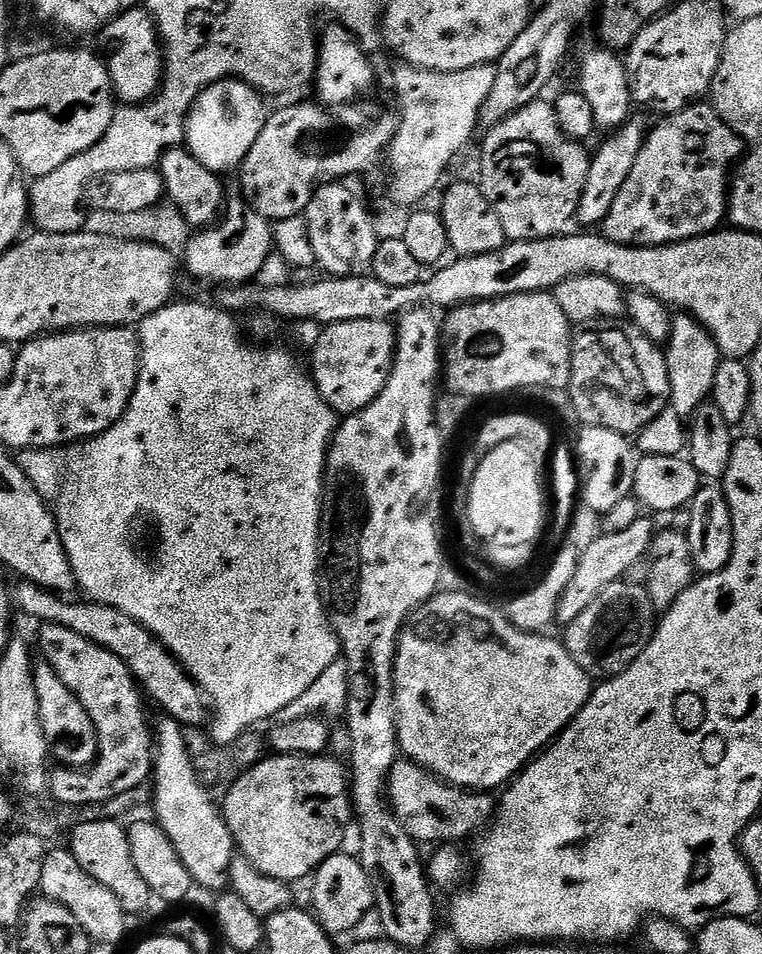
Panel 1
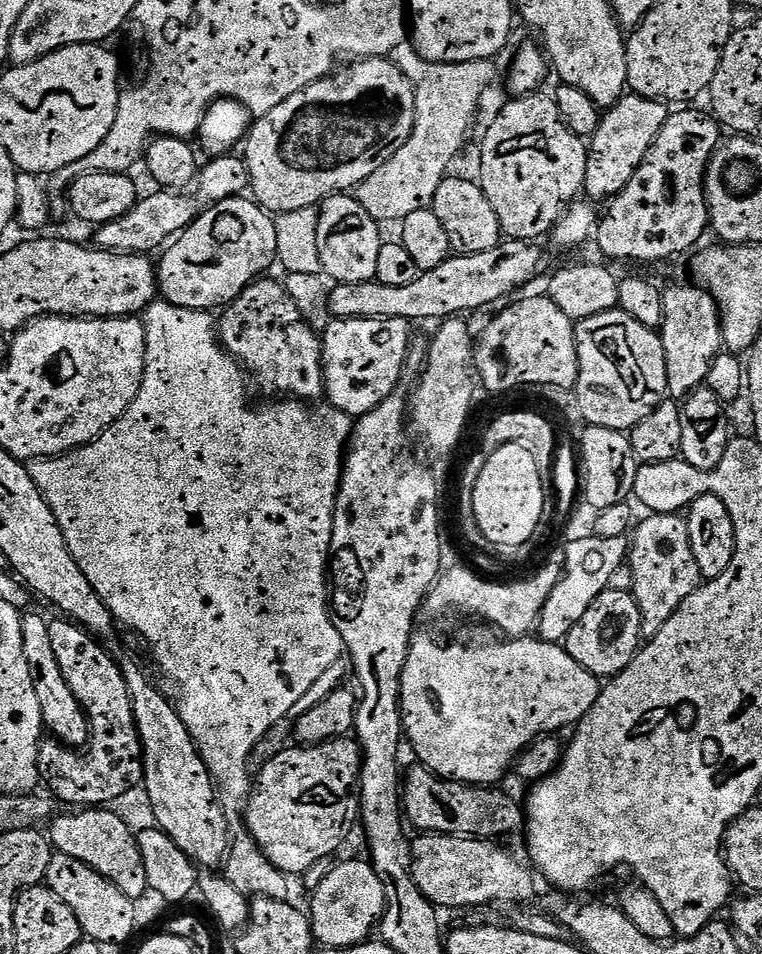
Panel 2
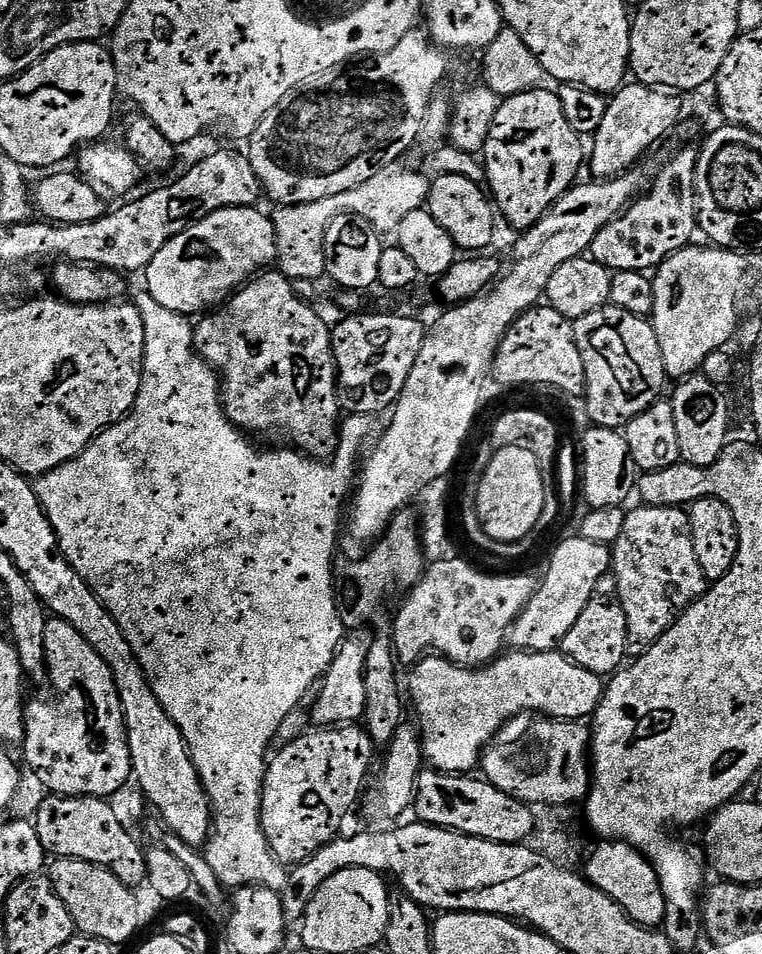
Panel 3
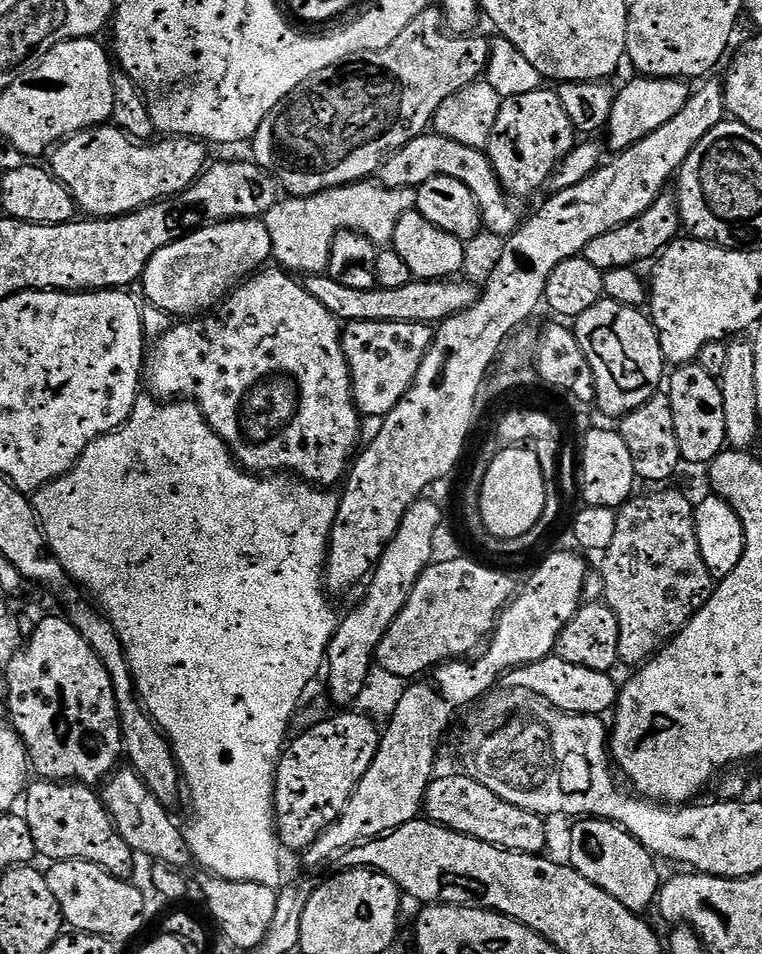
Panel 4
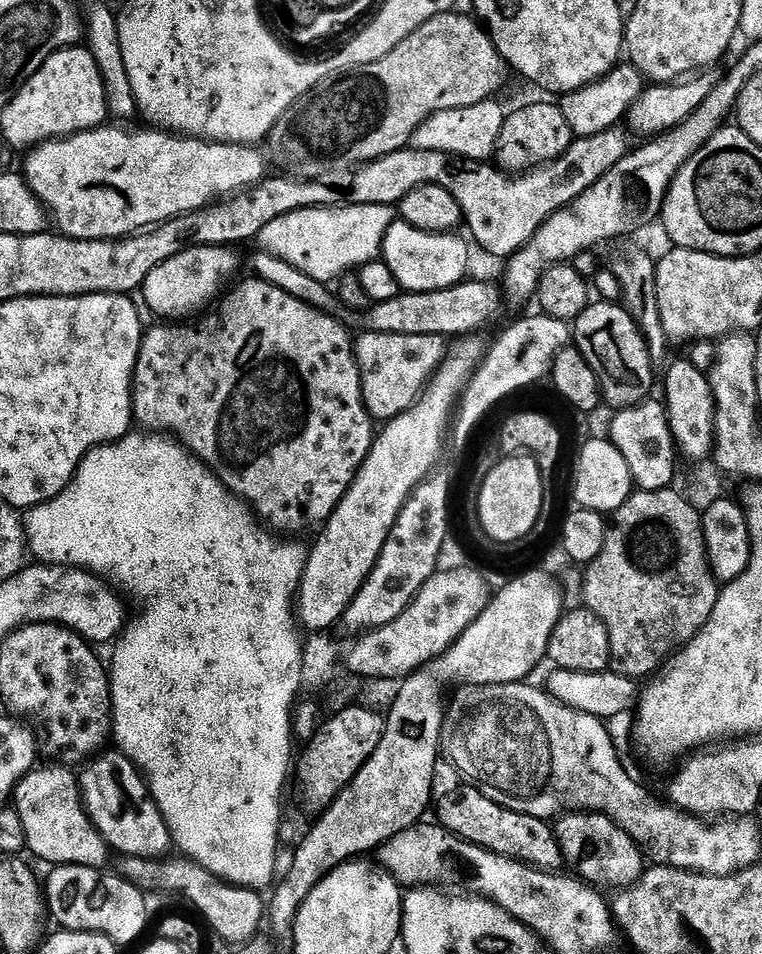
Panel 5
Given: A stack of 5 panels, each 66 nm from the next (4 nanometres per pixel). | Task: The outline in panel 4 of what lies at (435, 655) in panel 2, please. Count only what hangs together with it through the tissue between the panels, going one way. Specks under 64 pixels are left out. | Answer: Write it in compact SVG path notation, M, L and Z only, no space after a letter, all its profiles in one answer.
M555 654L539 660L536 664L525 664L523 668L515 669L510 679L520 688L533 692L533 697L539 698L545 704L558 709L559 712L571 712L574 716L599 716L604 712L611 713L616 707L618 684L607 672L586 670L582 666L574 666Z

